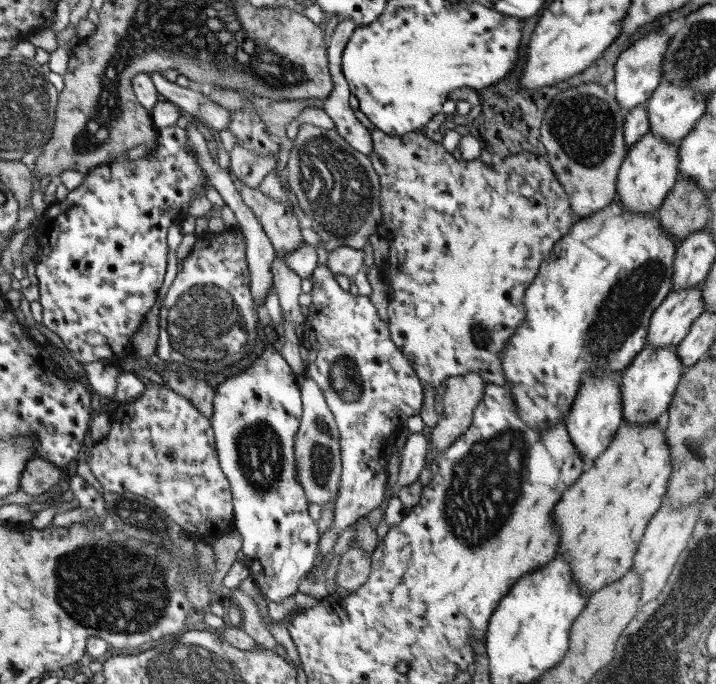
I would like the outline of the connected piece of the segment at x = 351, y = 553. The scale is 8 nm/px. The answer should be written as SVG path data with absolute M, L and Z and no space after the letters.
M354 547L342 551L335 573L334 586L354 591L359 589L367 580L371 554Z

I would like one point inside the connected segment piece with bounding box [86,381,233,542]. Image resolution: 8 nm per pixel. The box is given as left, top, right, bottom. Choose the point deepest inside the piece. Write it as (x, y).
(159, 446)

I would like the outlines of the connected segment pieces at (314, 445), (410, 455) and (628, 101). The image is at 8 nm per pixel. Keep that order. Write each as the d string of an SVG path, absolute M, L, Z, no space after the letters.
M300 378L300 401L302 415L294 438L294 461L296 477L303 487L308 504L323 506L328 500L335 500L340 475L340 450L338 430L326 405L321 390L313 379Z
M425 431L410 433L400 451L400 467L396 481L397 488L411 484L424 465L424 458L428 448L427 434Z
M659 27L634 41L627 49L621 51L613 65L613 84L615 84L613 96L624 112L635 109L637 105L645 104L655 87L661 82L660 64L670 39L667 35L661 35L661 32L662 27Z

